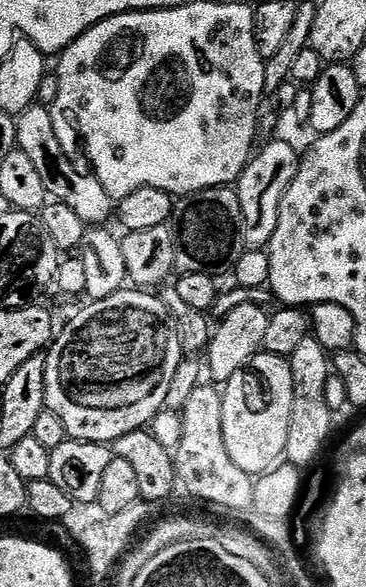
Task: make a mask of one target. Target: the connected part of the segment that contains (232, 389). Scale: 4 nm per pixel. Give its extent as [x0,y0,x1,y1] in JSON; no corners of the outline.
[220,351,292,474]

